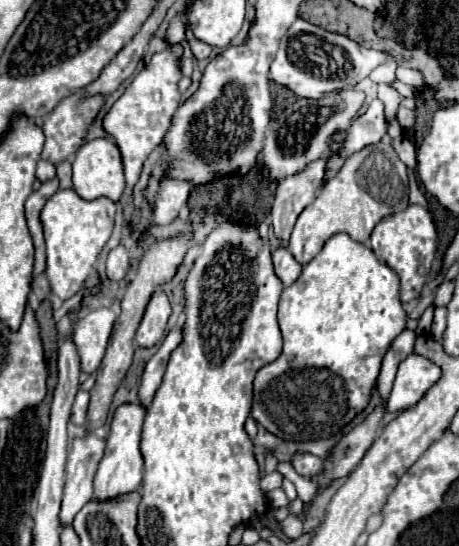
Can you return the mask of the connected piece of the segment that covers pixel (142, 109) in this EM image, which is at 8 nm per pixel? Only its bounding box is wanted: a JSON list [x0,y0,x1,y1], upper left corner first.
[103,18,185,248]

